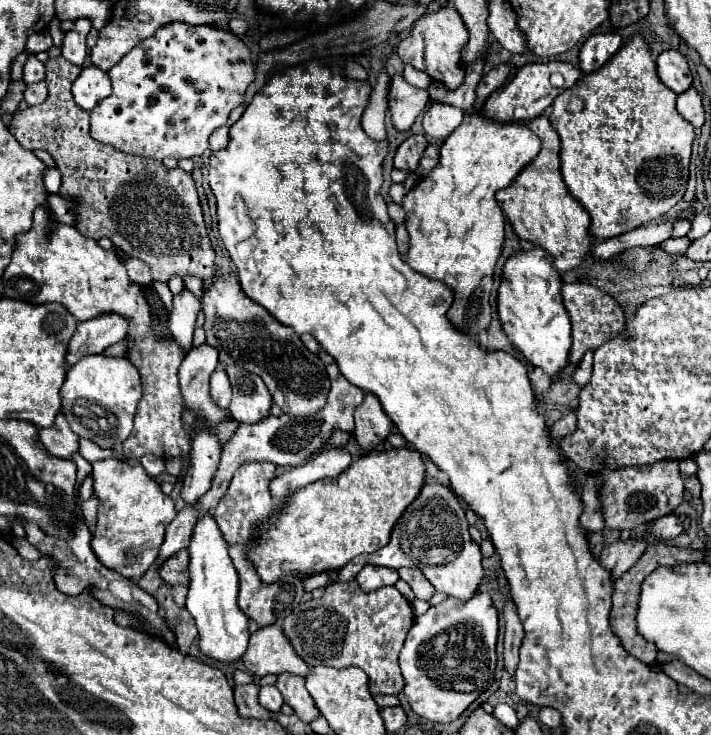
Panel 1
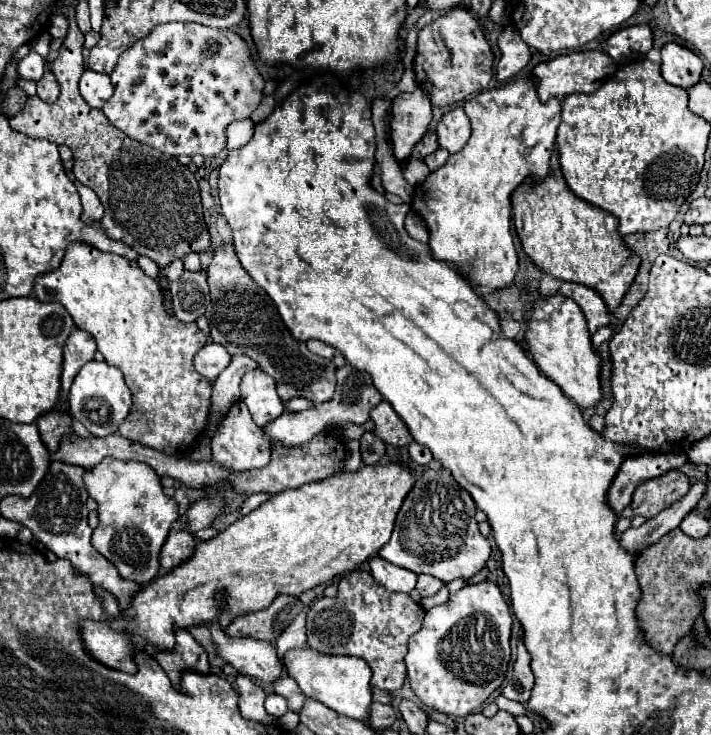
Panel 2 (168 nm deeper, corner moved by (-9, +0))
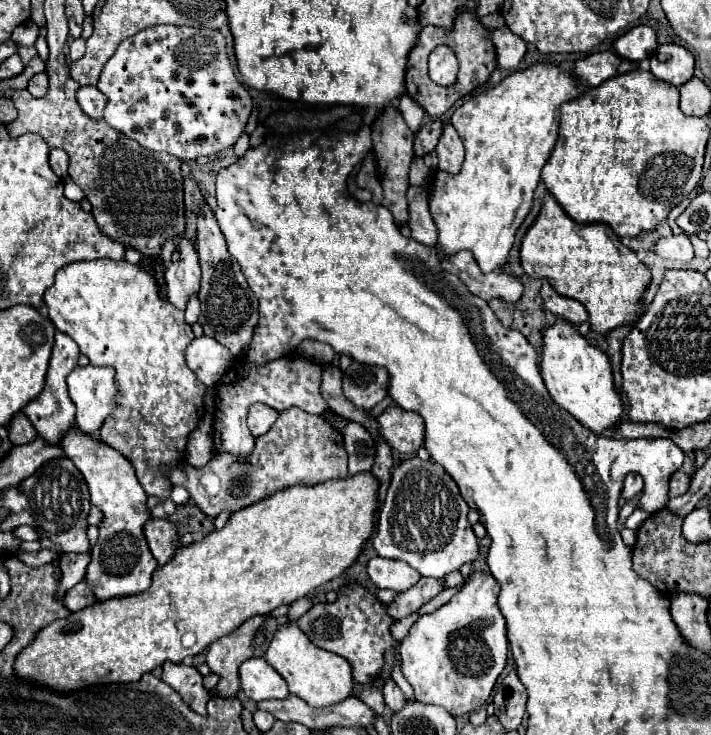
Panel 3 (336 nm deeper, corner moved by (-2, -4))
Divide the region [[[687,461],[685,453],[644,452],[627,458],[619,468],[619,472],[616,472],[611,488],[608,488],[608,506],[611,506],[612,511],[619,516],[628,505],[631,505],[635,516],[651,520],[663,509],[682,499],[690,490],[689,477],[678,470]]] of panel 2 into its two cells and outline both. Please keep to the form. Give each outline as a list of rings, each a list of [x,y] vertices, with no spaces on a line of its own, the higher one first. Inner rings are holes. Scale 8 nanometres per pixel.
[[[644,452],[626,459],[608,488],[608,506],[619,516],[630,505],[640,484],[659,478],[667,471],[678,470],[688,461],[685,453]]]
[[[679,470],[667,471],[659,478],[647,480],[633,493],[631,508],[635,516],[651,520],[666,507],[682,499],[690,490],[689,477]]]

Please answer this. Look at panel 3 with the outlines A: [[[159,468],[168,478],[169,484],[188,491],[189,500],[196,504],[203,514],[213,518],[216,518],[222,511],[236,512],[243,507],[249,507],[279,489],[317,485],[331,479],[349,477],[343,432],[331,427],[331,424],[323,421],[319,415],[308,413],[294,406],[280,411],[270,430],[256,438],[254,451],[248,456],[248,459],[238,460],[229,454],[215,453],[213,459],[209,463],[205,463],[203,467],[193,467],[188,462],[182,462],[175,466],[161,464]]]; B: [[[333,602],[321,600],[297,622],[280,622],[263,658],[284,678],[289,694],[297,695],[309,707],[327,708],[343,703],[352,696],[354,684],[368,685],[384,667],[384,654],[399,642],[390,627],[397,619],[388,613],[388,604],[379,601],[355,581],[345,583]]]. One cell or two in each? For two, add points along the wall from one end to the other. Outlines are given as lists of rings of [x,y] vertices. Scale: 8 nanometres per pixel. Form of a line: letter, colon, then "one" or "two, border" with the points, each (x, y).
A: one
B: two, border (297, 622), (298, 628), (312, 643), (339, 654), (350, 665), (354, 682)

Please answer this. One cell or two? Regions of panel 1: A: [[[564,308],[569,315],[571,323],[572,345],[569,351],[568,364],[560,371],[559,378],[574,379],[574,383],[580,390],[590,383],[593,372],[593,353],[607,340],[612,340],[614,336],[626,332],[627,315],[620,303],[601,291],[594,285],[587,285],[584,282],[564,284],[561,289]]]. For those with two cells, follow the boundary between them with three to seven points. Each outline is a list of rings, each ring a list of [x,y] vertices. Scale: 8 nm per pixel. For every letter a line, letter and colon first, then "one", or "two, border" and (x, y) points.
A: two, border (594, 351), (590, 349), (581, 358), (573, 376)

